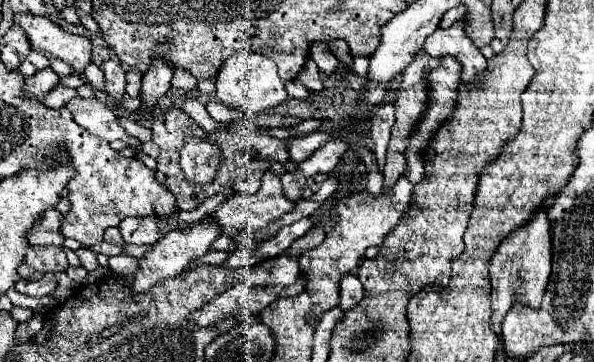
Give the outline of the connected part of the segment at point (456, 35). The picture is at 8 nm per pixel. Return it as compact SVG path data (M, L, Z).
M459 21L449 29L437 29L425 41L425 51L431 57L451 55L463 65L461 79L463 83L475 83L481 73L487 69L487 59L473 45L473 41L465 33L465 23Z

